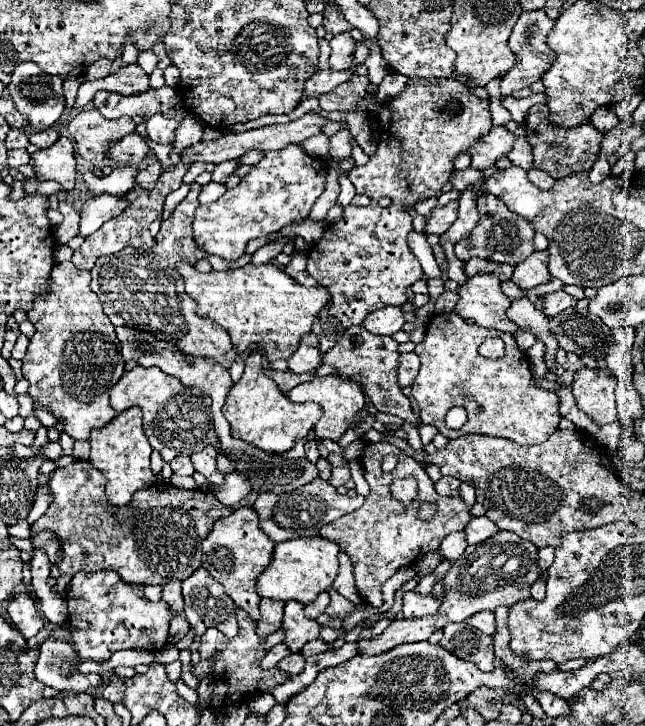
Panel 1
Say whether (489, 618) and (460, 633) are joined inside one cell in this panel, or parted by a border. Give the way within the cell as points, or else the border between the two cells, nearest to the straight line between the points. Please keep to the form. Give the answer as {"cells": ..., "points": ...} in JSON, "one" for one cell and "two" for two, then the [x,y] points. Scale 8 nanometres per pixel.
{"cells":"two","points":[[466,621],[468,626],[474,627],[476,630],[481,631],[481,633],[484,633],[485,635],[493,636]]}

